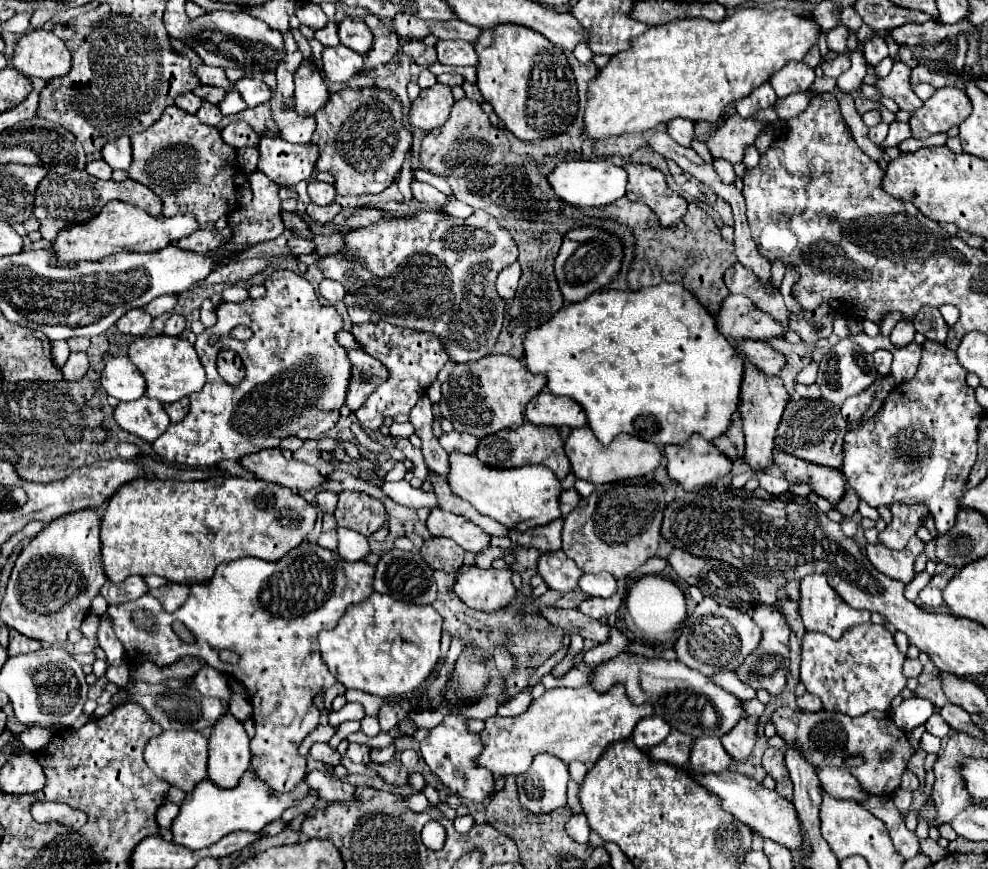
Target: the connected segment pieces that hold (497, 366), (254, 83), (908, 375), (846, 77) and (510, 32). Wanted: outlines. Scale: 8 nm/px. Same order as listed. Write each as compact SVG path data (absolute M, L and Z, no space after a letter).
M485 356L481 360L475 362L465 362L465 364L457 364L449 376L447 382L443 382L441 386L441 416L447 418L453 428L457 432L467 432L473 434L477 438L487 436L489 432L499 432L503 428L517 428L525 422L525 406L531 398L535 398L539 392L543 392L543 388L547 386L547 376L541 374L533 374L525 368L525 364L513 356Z
M253 76L241 78L239 82L235 82L235 88L243 96L243 100L247 102L249 108L255 108L255 106L259 106L271 98L269 86L263 80L253 78Z
M887 342L885 346L891 354L893 354L893 364L891 364L891 376L895 378L897 384L901 382L909 382L915 372L917 372L917 366L919 366L919 358L921 358L921 352L923 352L923 346L911 342L903 348L895 348L891 342Z
M857 44L857 48L849 52L849 58L851 58L851 68L837 78L837 86L843 92L857 90L863 84L863 78L867 74L867 62L863 58L863 44Z
M499 24L493 30L483 30L477 38L475 46L479 54L477 64L477 86L485 98L499 116L499 120L505 124L505 128L523 142L535 142L543 140L545 136L559 136L565 132L569 124L573 124L577 116L577 86L573 78L573 70L561 52L561 48L549 44L541 34L531 32L529 28L521 28L515 24Z

